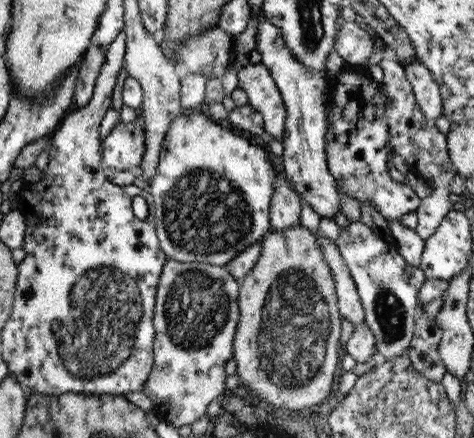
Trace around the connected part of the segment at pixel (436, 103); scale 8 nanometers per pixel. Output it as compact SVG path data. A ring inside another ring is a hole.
M416 57L402 67L421 114L429 120L437 120L437 116L442 113L442 105L438 86L435 84L431 72Z

